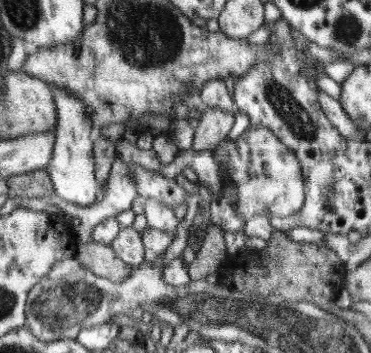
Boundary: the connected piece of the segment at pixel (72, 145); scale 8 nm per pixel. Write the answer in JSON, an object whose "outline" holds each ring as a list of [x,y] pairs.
{"outline":[[[54,84],[50,85],[54,90],[53,99],[57,99],[57,125],[56,140],[54,140],[54,151],[50,163],[47,165],[50,181],[54,186],[54,193],[62,199],[78,206],[90,206],[96,201],[96,179],[94,179],[94,157],[92,157],[92,123],[86,116],[84,107],[87,105],[74,96],[72,92],[60,88]]]}

